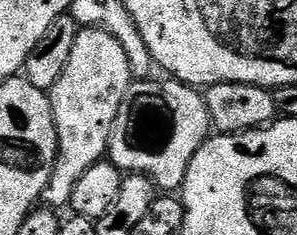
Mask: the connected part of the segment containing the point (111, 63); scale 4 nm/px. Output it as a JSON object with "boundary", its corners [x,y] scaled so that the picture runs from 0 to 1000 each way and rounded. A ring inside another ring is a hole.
{"boundary":[[[273,115],[263,162],[249,162],[249,200],[236,209],[222,298],[209,298],[209,332],[195,332],[195,349],[182,349],[168,383],[189,540],[189,702],[141,838],[145,881],[226,889],[249,843],[249,791],[263,791],[276,740],[290,740],[290,723],[303,723],[303,706],[316,706],[333,681],[354,677],[384,502],[397,502],[397,451],[411,451],[411,417],[424,417],[424,383],[438,383],[448,353],[438,247],[424,247],[424,213],[411,213],[397,162],[340,119]]]}

